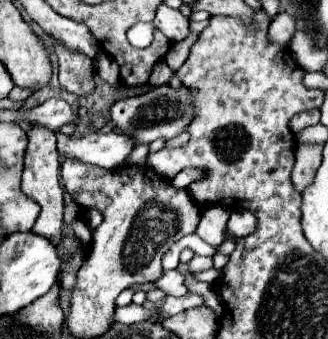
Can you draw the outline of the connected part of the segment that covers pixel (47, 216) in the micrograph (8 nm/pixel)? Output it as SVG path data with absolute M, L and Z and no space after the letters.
M34 123L28 129L22 191L42 207L40 217L36 219L36 223L32 227L32 233L42 235L42 237L50 239L52 243L60 241L60 235L62 235L60 227L62 227L62 215L64 215L64 201L62 201L62 187L58 181L58 173L60 173L60 159L58 159L58 151L56 151L56 133L52 129L46 129L46 127L40 127L38 123Z

